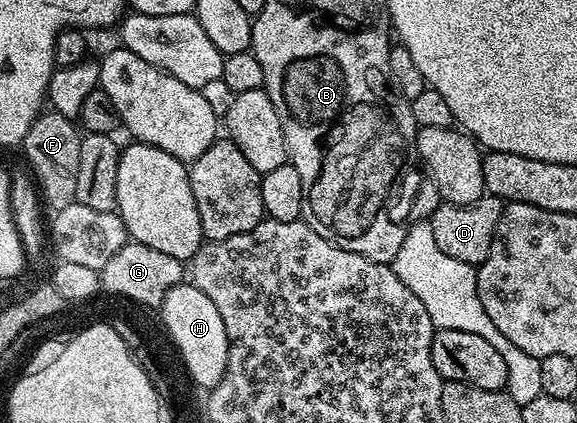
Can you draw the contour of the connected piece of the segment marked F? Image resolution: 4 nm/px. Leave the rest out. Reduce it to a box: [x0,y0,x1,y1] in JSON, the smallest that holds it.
[22,109,81,212]

